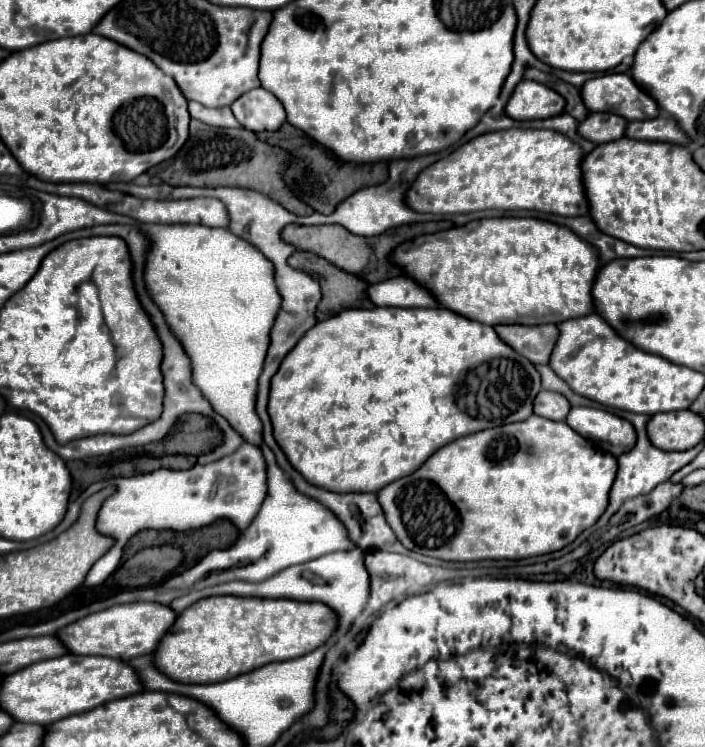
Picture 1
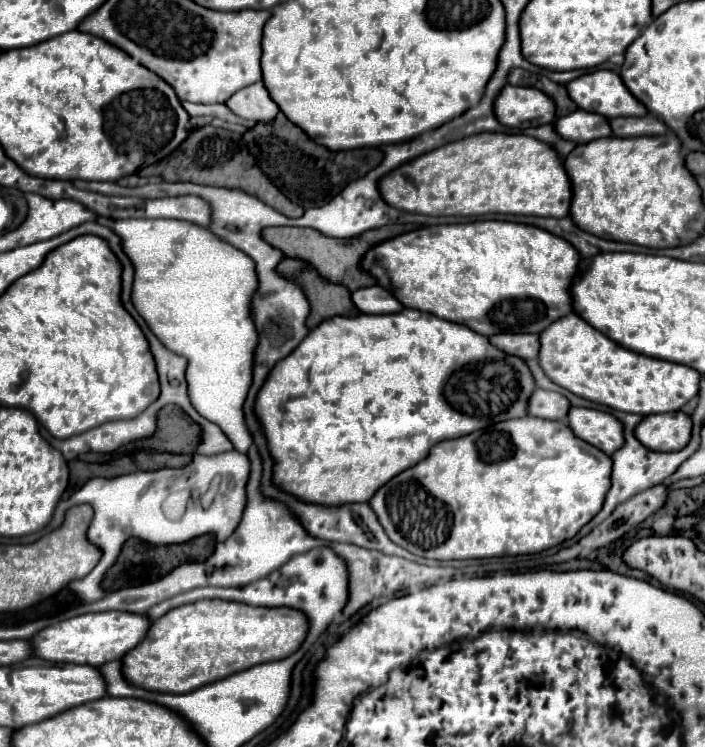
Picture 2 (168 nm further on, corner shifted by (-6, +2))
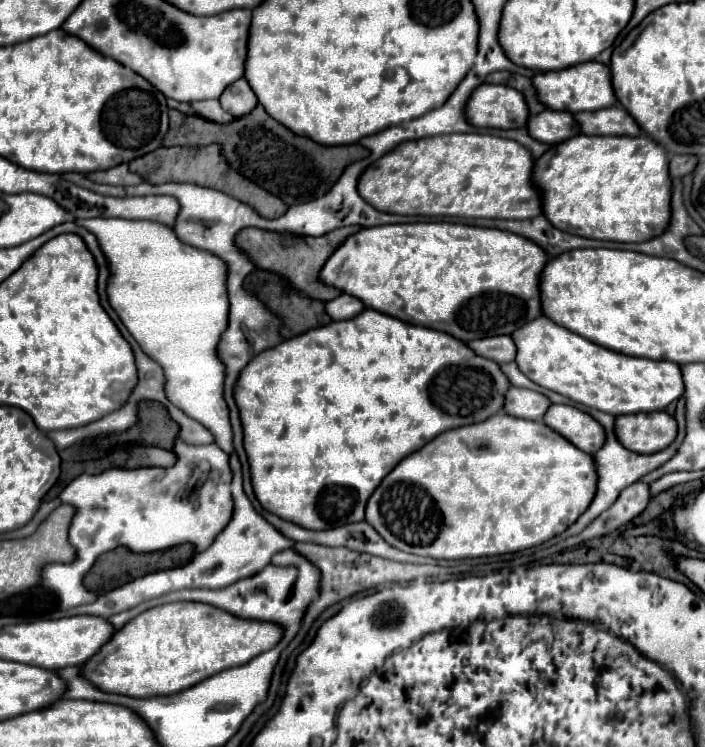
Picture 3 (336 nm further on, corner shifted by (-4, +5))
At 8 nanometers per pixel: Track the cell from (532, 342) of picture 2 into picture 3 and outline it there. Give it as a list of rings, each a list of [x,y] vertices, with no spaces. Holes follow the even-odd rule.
[[[496,335],[496,337],[486,337],[478,339],[476,343],[466,343],[476,355],[484,355],[486,359],[492,359],[496,363],[510,363],[516,357],[516,345],[512,337],[508,335]]]

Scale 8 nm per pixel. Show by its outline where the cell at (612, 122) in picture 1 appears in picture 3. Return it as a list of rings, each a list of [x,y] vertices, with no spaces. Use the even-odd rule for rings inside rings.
[[[544,109],[542,113],[528,117],[526,131],[528,135],[532,135],[532,139],[552,145],[574,137],[578,133],[578,127],[570,113]]]

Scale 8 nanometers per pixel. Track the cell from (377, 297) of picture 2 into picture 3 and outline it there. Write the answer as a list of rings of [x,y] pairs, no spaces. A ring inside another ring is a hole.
[[[338,295],[334,301],[326,303],[326,313],[332,317],[332,321],[342,321],[342,319],[352,319],[356,317],[360,311],[364,311],[364,305],[360,299],[352,297],[352,295]]]

